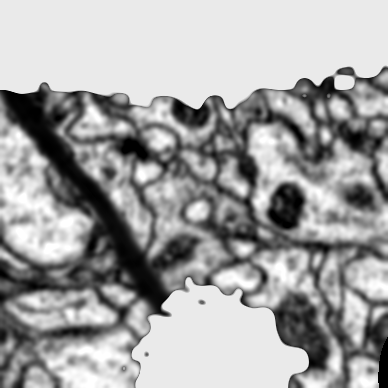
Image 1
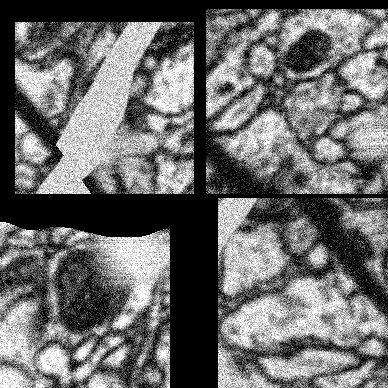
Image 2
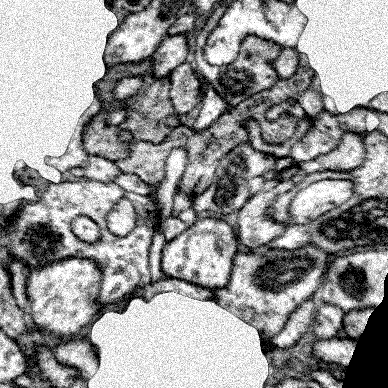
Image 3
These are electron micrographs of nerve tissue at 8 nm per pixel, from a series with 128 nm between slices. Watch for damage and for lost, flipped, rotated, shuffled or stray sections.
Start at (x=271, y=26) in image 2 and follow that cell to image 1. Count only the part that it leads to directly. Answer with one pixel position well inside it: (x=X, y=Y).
(x=230, y=177)

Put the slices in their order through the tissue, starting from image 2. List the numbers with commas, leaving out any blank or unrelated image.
2, 1, 3

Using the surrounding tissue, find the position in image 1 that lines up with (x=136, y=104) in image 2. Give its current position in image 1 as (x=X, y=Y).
(x=68, y=277)

